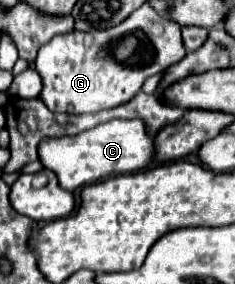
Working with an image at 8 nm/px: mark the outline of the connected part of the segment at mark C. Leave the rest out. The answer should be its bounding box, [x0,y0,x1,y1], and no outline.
[38,120,154,192]

